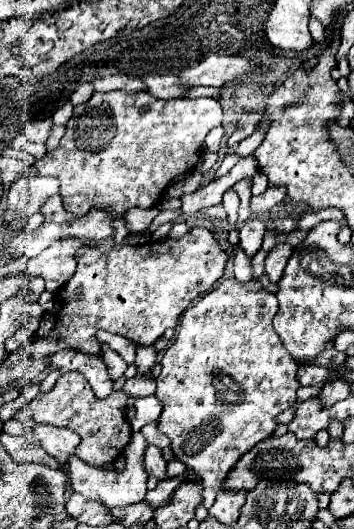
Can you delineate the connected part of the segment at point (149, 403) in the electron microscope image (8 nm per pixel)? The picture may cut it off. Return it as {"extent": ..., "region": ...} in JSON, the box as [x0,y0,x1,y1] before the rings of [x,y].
{"extent":[132,395,162,431],"region":[[[156,395],[136,399],[134,407],[136,407],[136,417],[132,419],[132,429],[134,429],[134,431],[138,431],[144,423],[158,421],[158,417],[160,417],[160,413],[162,413],[162,403],[158,401]]]}

